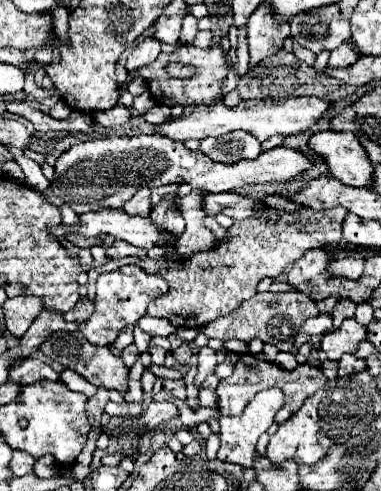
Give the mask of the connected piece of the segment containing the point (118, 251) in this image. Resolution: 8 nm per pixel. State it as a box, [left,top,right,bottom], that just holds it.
[106,241,146,259]

